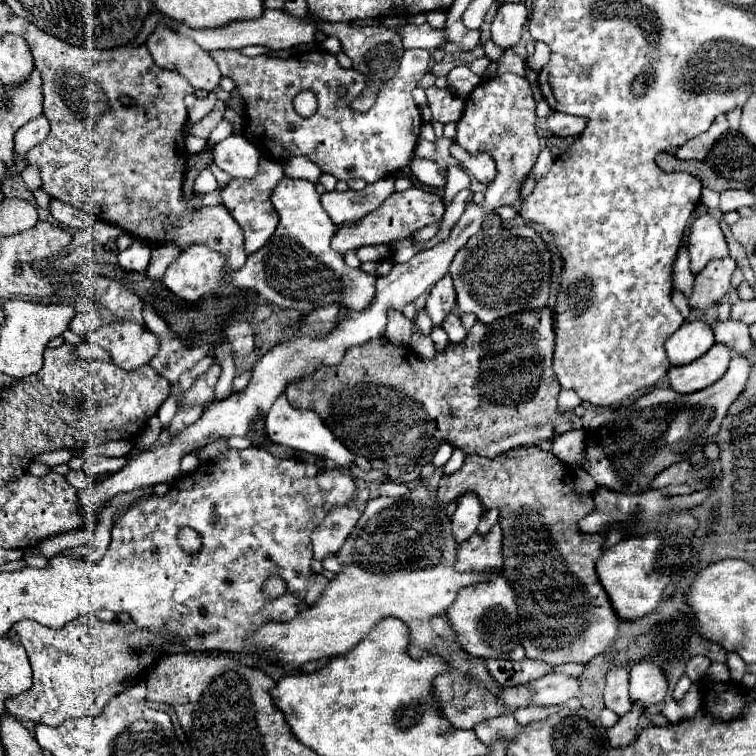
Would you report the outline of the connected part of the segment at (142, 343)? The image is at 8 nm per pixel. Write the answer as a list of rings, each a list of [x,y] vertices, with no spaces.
[[[118,320],[86,334],[86,342],[110,352],[112,362],[124,370],[136,370],[158,352],[158,338],[134,320]]]

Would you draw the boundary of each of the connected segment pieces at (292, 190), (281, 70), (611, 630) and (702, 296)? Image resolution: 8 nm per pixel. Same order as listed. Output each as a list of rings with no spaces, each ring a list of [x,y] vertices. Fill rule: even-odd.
[[[282,178],[272,190],[272,204],[280,224],[268,244],[250,254],[242,270],[230,274],[226,282],[244,290],[254,290],[268,302],[282,308],[314,310],[328,304],[340,304],[350,310],[364,308],[376,294],[376,278],[360,268],[348,268],[344,256],[330,250],[330,238],[336,226],[320,204],[320,196],[312,182]]]
[[[216,50],[210,56],[216,60],[222,76],[232,78],[240,94],[244,96],[246,116],[248,116],[246,138],[252,140],[258,146],[258,150],[262,150],[262,154],[275,158],[276,161],[286,160],[292,156],[306,156],[312,162],[316,162],[322,168],[322,172],[328,172],[338,180],[362,178],[367,183],[388,178],[410,164],[414,146],[420,136],[420,126],[422,126],[422,114],[412,98],[412,90],[418,86],[418,82],[422,80],[422,76],[430,66],[430,52],[406,50],[398,72],[394,74],[394,78],[382,82],[376,104],[366,114],[354,112],[350,106],[352,100],[356,100],[364,90],[364,76],[356,70],[340,68],[336,58],[326,50],[308,50],[288,60],[276,60],[268,56],[248,58],[248,56],[242,56],[238,50]],[[302,90],[312,90],[318,98],[318,110],[310,118],[300,118],[292,104]]]
[[[528,446],[528,448],[514,448],[510,452],[504,452],[496,458],[484,458],[484,456],[476,456],[476,454],[470,454],[466,456],[464,460],[464,466],[454,472],[452,476],[444,476],[438,484],[438,492],[436,492],[436,500],[438,504],[450,504],[450,502],[456,502],[460,500],[464,494],[476,494],[482,502],[482,506],[488,510],[488,508],[496,508],[500,510],[500,526],[502,526],[502,550],[504,550],[504,564],[502,564],[502,574],[504,578],[510,582],[512,590],[516,592],[516,604],[518,604],[518,616],[520,616],[520,638],[522,638],[522,646],[526,650],[526,658],[532,658],[532,660],[544,660],[546,664],[552,664],[552,666],[558,666],[558,664],[566,664],[566,662],[590,662],[594,656],[602,654],[604,650],[608,650],[612,644],[614,644],[614,638],[616,638],[616,632],[618,632],[618,624],[620,624],[620,618],[618,614],[614,614],[614,608],[610,606],[610,600],[606,598],[606,592],[602,590],[602,584],[598,582],[598,574],[596,574],[596,560],[598,556],[602,554],[602,544],[606,540],[606,530],[602,532],[596,532],[596,534],[584,534],[580,528],[578,528],[578,522],[590,514],[594,510],[594,498],[592,494],[578,494],[576,490],[572,490],[570,494],[570,484],[572,484],[574,476],[570,476],[568,468],[564,462],[558,462],[558,458],[554,458],[554,454],[550,452],[544,452],[536,446]]]
[[[726,256],[720,260],[712,260],[700,274],[696,274],[694,288],[698,290],[698,308],[710,308],[728,292],[734,268],[736,260],[732,256]]]

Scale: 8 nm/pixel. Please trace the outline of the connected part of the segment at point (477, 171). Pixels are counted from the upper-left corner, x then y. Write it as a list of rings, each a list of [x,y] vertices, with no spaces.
[[[454,144],[450,148],[450,152],[460,162],[460,166],[464,166],[478,182],[488,184],[496,176],[496,166],[494,166],[494,160],[490,158],[490,154],[470,154],[470,152],[462,150],[458,144]]]

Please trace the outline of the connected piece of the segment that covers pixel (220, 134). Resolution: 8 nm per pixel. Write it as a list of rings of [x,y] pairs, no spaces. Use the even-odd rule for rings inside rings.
[[[220,120],[218,126],[212,130],[210,138],[206,140],[206,148],[208,148],[208,150],[214,148],[214,144],[218,144],[220,140],[224,140],[224,138],[228,138],[228,136],[234,136],[234,134],[236,134],[236,132],[234,132],[232,124],[230,124],[228,120]]]

